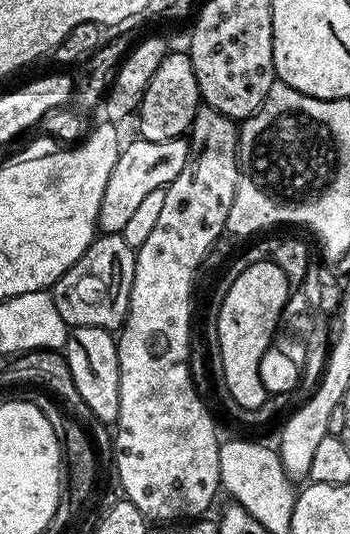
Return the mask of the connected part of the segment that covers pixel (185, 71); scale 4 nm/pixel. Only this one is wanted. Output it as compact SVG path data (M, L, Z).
M169 51L158 70L147 83L139 108L135 113L137 129L142 141L166 141L176 137L185 137L189 126L197 114L198 105L202 104L199 83L195 79L195 67L191 67L188 52Z

